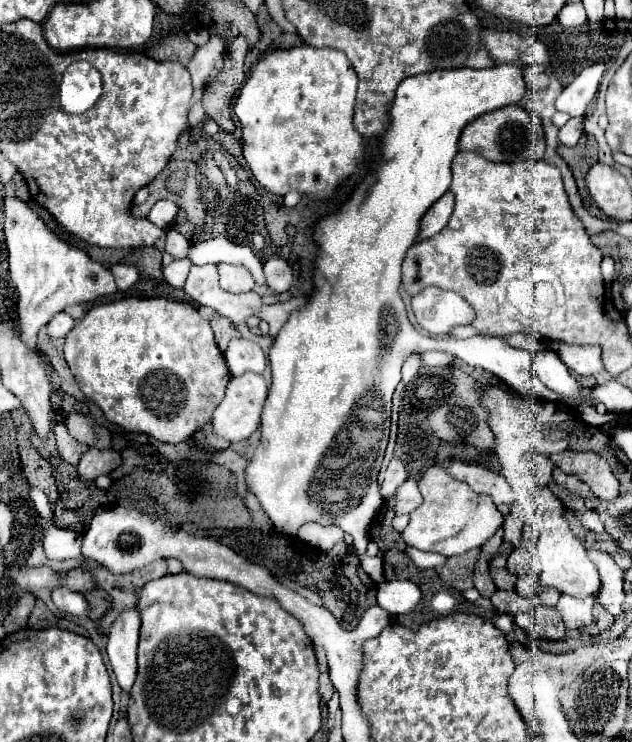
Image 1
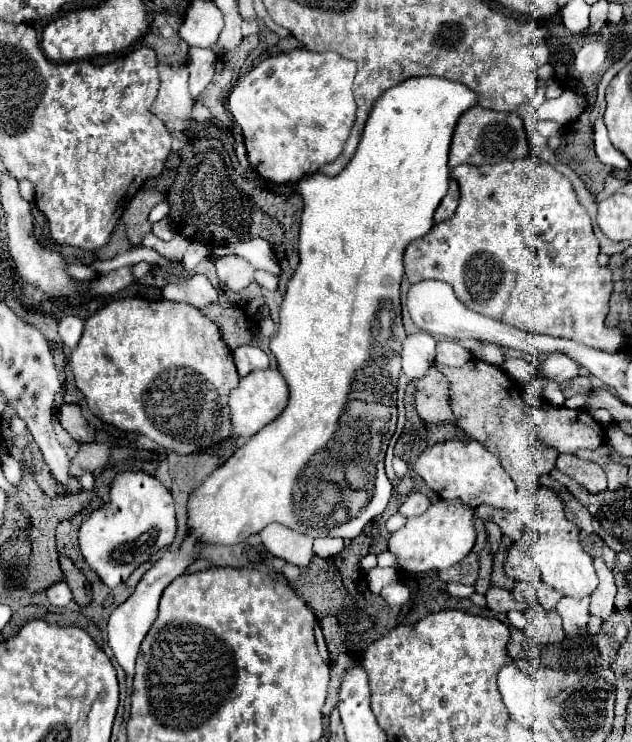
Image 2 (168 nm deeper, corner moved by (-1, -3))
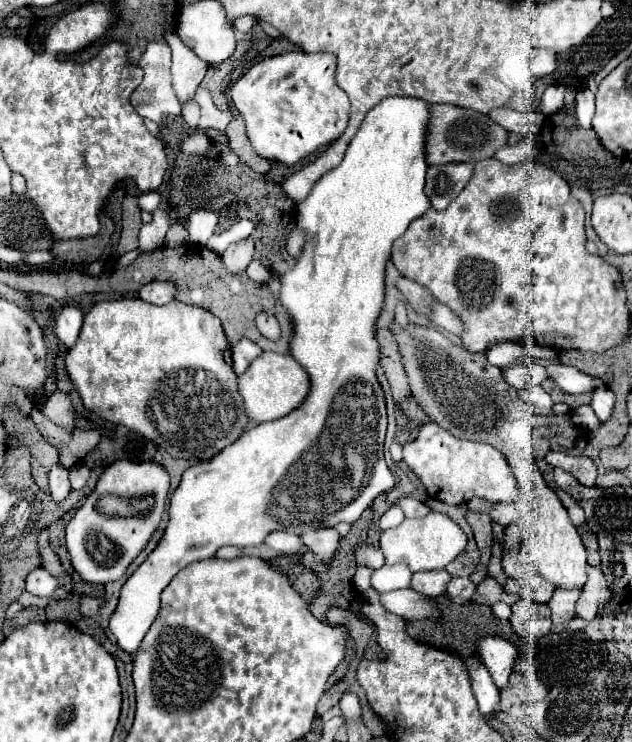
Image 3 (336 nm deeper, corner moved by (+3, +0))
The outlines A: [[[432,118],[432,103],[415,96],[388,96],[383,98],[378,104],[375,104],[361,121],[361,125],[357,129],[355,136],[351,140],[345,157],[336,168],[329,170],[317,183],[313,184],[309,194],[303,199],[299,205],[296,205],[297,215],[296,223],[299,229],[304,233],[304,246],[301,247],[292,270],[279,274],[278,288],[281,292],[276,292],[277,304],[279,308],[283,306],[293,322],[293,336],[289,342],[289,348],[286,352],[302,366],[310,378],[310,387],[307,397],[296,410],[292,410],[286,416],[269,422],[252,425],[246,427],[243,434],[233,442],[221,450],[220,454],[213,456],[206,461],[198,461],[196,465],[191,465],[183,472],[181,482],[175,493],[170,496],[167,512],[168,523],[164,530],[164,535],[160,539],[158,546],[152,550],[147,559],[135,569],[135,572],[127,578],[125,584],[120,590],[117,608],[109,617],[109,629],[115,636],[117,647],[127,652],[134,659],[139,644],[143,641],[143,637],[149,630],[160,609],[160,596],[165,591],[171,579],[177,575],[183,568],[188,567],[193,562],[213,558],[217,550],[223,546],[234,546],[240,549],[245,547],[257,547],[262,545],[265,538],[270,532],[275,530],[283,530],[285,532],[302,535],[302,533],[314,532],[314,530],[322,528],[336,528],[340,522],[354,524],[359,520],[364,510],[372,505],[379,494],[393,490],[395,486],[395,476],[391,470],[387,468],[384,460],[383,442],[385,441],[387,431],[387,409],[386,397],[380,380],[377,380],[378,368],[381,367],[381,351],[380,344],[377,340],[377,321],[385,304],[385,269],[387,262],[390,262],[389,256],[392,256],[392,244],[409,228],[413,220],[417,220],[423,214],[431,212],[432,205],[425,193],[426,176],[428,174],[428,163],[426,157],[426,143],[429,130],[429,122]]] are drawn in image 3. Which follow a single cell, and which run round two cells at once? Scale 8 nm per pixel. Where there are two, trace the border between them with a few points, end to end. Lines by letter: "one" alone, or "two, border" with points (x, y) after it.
A: one

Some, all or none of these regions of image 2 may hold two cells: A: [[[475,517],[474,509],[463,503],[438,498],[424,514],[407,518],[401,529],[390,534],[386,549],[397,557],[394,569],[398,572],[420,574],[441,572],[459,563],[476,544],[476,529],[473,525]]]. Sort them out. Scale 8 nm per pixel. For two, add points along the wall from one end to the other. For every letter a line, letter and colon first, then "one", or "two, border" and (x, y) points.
A: one

